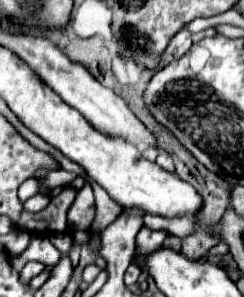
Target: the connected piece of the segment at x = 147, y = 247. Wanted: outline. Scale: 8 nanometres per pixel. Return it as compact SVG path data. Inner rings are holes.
M142 227L140 233L138 233L138 237L136 237L134 263L138 263L138 267L144 267L148 255L152 255L154 251L158 251L162 247L164 239L166 239L166 231L150 231L150 229Z

